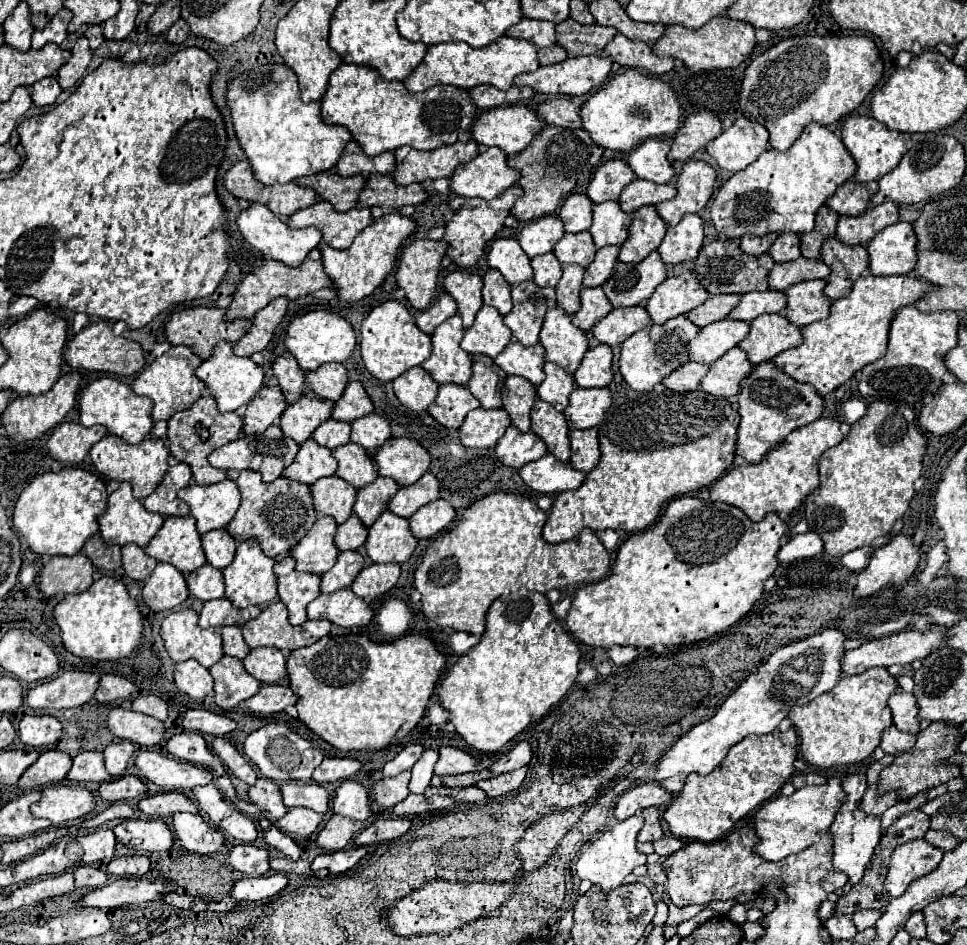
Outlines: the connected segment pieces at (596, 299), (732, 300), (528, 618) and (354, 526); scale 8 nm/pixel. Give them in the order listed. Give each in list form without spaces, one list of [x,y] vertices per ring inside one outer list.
[[[583,288],[581,290],[581,310],[573,316],[573,324],[585,332],[589,332],[601,318],[605,318],[613,310],[611,302],[601,288]]]
[[[719,294],[719,296],[709,296],[705,304],[701,304],[699,308],[691,310],[687,314],[687,318],[697,324],[699,328],[705,328],[707,324],[719,322],[723,318],[729,316],[731,308],[735,308],[739,304],[741,296],[739,294]]]
[[[519,590],[517,596],[507,600],[499,598],[495,604],[491,604],[491,612],[487,614],[487,632],[481,636],[481,642],[473,646],[441,680],[439,698],[441,704],[451,712],[449,720],[469,746],[481,752],[497,752],[525,728],[537,724],[551,710],[551,706],[555,706],[571,690],[579,674],[579,662],[581,650],[561,622],[557,622],[551,614],[547,596]]]
[[[355,514],[347,522],[343,522],[335,534],[335,544],[339,550],[357,550],[365,544],[365,540],[367,540],[367,528]]]

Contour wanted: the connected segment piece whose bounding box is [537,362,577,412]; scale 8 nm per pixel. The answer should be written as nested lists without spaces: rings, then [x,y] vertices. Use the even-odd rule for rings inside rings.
[[[551,362],[545,364],[545,374],[547,374],[547,378],[539,386],[537,394],[541,400],[553,404],[559,412],[563,412],[569,404],[569,394],[577,388],[577,384],[571,374],[563,372],[563,368],[559,368]]]

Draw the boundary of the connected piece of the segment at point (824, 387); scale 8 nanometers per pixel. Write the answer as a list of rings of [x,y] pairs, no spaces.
[[[861,276],[855,280],[849,296],[833,302],[829,318],[801,328],[801,346],[781,352],[773,358],[773,362],[779,368],[787,370],[787,374],[795,380],[813,384],[819,394],[829,394],[853,378],[853,374],[863,366],[883,358],[887,352],[887,336],[895,312],[903,306],[915,304],[935,288],[935,284],[925,282],[917,276]]]

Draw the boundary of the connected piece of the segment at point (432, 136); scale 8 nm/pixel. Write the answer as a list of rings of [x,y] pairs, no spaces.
[[[341,64],[329,78],[329,88],[321,98],[321,116],[327,124],[347,126],[353,140],[367,150],[369,156],[411,146],[415,150],[435,150],[439,146],[455,144],[461,130],[469,130],[477,118],[477,106],[463,88],[449,84],[433,86],[421,94],[409,94],[405,84],[383,80],[375,68]]]

